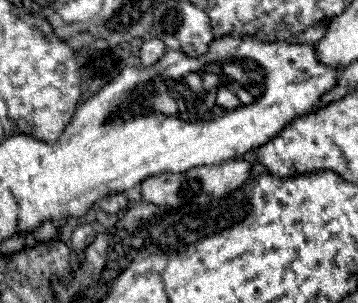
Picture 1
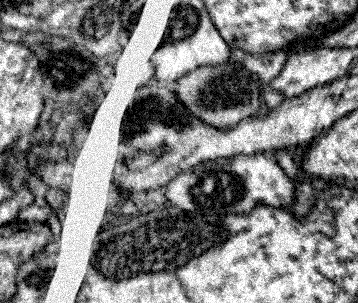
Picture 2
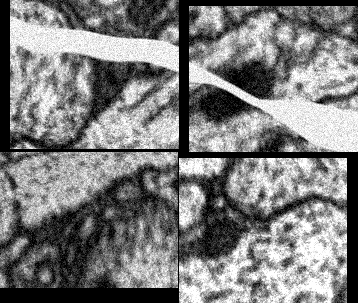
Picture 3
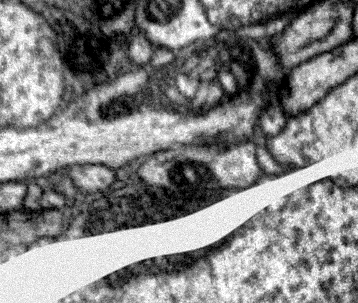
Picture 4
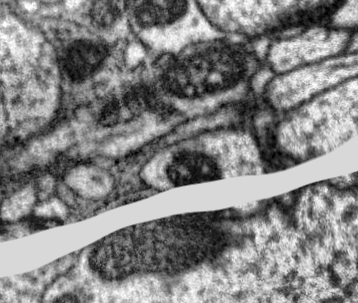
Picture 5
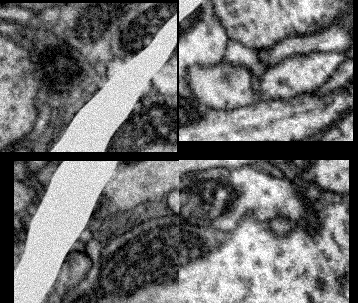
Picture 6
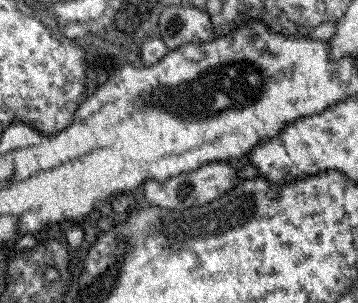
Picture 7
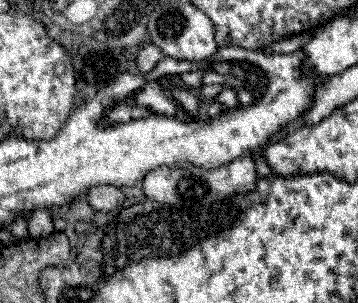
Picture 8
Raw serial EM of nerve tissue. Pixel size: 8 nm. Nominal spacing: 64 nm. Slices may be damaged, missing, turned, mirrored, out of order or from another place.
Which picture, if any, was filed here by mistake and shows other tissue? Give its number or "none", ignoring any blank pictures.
none

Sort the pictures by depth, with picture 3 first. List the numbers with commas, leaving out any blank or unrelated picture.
3, 7, 1, 8, 4, 5, 2, 6

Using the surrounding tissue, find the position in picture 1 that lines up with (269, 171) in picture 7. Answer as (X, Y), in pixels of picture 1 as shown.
(270, 169)

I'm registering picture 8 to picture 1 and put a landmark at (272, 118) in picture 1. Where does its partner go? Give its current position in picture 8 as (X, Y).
(273, 121)

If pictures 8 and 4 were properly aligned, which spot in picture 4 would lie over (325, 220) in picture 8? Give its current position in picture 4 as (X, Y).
(326, 223)

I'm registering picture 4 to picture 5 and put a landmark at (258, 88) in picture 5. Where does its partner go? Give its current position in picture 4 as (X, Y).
(260, 95)

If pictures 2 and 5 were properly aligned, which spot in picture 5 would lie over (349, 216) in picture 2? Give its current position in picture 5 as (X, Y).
(331, 221)

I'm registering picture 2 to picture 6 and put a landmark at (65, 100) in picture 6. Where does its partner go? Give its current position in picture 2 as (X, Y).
(68, 99)

